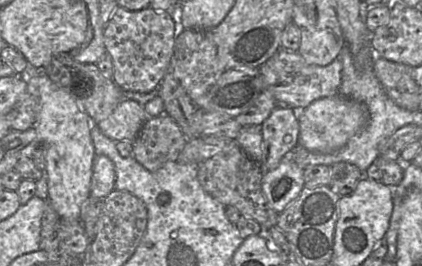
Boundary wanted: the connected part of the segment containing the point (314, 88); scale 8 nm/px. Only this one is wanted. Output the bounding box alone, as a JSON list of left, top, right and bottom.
[259,46,343,111]

